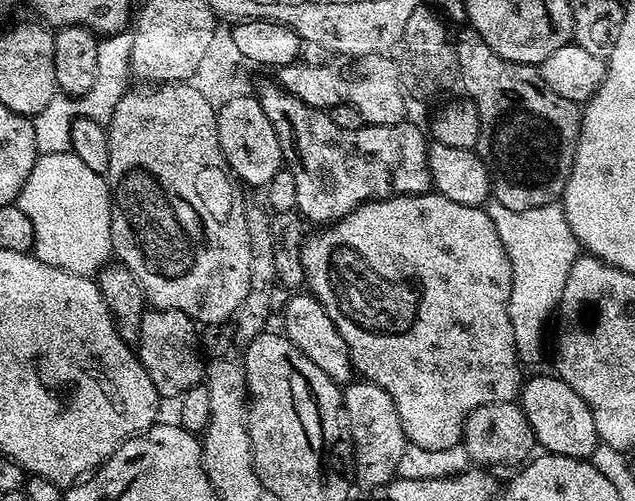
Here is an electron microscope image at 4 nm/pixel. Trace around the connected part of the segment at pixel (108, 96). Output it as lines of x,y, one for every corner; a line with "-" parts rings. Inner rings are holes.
125,30
116,32
113,36
103,37
97,43
98,50
98,78
90,86
90,90
84,96
65,96
58,94
37,116
31,117
36,135
36,146
41,153
67,152
72,143
72,124
81,114
87,113
88,108
100,108
103,104
115,105
117,99
124,95
126,85
124,79
132,68
132,51
134,50
134,38
132,32

